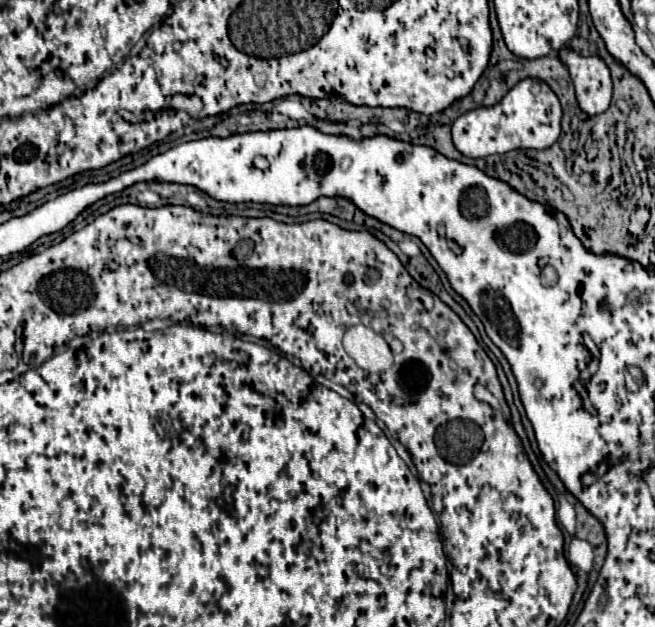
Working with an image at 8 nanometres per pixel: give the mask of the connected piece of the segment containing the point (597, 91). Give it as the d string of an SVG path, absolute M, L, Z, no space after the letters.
M569 47L559 49L561 63L569 69L579 109L599 115L611 101L611 75L599 57L581 57Z

